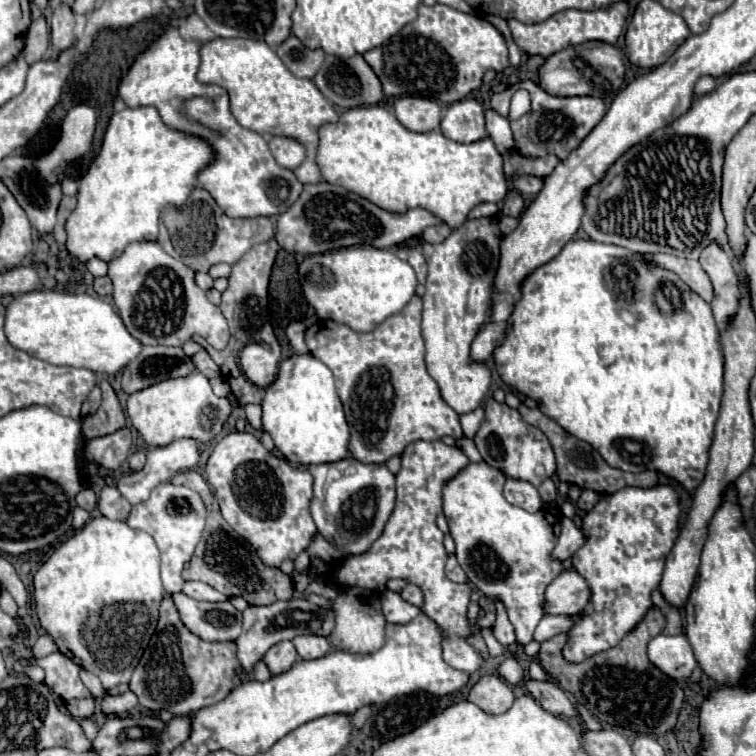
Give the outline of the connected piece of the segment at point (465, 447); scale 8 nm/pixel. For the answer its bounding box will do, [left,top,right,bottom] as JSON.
[457,438,481,462]

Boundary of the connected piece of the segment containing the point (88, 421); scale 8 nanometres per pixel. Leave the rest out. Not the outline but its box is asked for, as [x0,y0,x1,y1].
[83,380,125,440]

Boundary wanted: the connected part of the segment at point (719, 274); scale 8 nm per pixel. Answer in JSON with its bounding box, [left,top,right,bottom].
[699,242,741,330]

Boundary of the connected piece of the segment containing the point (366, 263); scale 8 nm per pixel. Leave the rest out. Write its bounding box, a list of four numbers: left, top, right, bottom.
[299,246,415,332]

